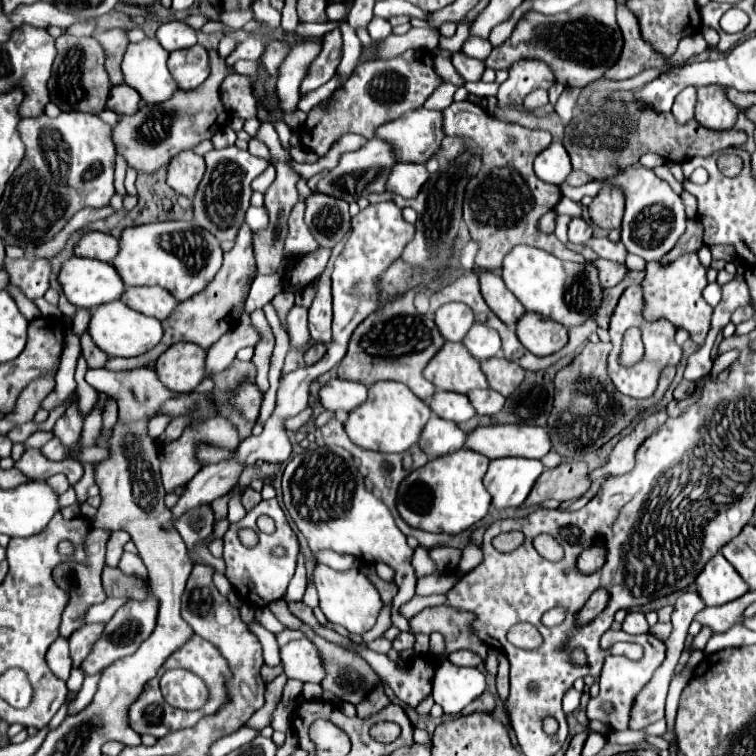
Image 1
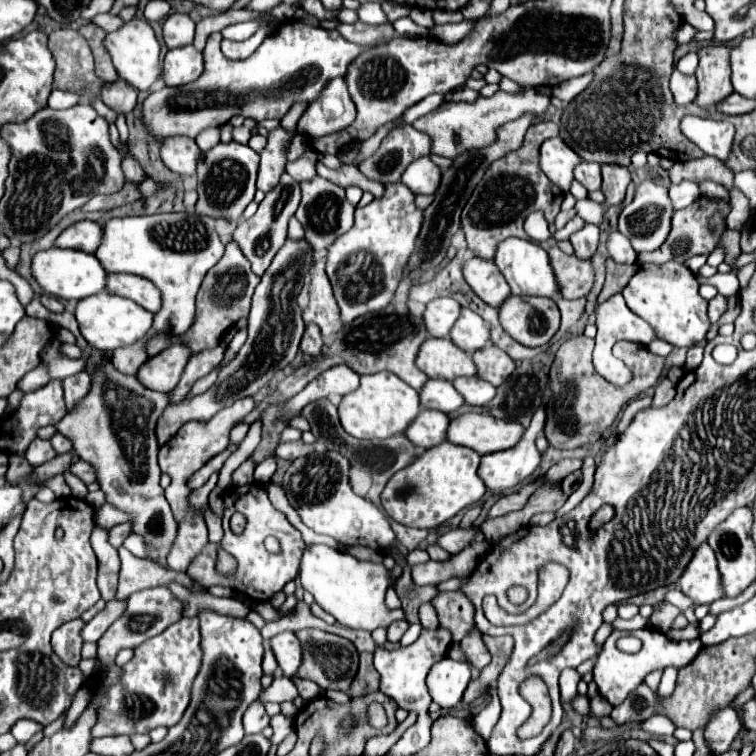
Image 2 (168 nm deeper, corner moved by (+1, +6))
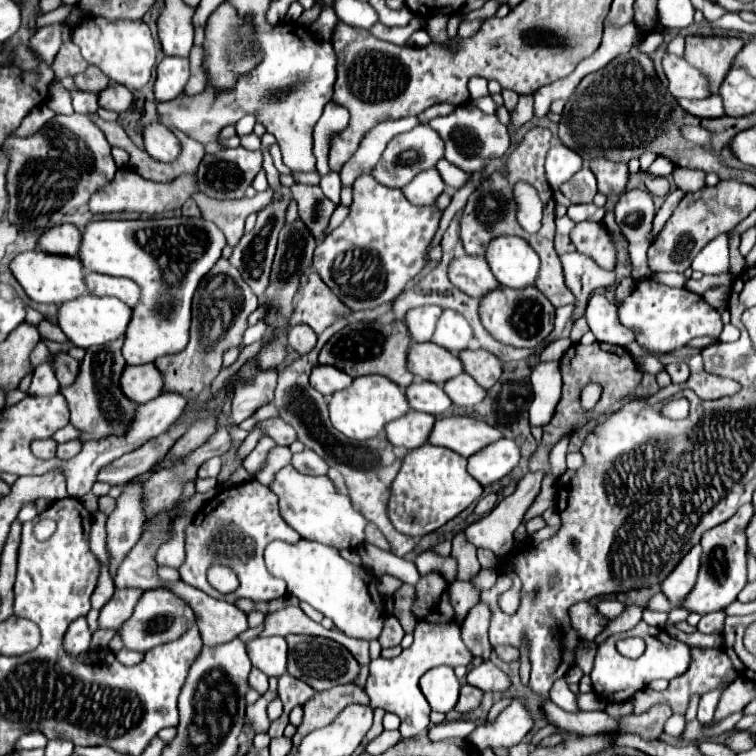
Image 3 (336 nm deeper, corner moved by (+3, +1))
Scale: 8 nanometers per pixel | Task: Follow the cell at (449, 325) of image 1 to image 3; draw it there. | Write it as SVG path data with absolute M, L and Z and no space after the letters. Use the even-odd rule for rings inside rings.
M420 306L420 308L412 308L408 310L408 316L404 318L410 338L414 342L428 342L434 334L436 328L436 320L440 318L442 308L440 306Z

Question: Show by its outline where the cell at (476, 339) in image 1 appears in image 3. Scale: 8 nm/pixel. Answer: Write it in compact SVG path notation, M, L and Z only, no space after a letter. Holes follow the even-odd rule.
M444 310L440 320L436 322L436 332L432 336L432 342L440 344L452 354L458 354L468 346L470 338L472 338L472 328L466 322L466 318L454 310Z

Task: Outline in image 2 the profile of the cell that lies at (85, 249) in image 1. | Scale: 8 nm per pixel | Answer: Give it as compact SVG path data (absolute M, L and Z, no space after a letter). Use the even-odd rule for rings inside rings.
M78 221L70 225L58 239L58 247L68 247L68 249L80 249L86 253L96 253L98 245L102 241L102 227L94 221Z

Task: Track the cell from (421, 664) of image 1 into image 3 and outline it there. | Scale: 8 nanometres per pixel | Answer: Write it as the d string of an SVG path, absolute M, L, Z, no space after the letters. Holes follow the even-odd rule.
M418 622L414 630L414 644L408 650L402 650L400 656L390 660L380 656L370 662L370 676L364 690L370 698L372 708L378 706L386 712L396 714L400 718L400 734L404 738L414 738L430 728L430 706L418 688L420 676L434 666L448 664L456 668L456 666L468 666L470 662L472 662L472 652L464 646L460 638L460 626L456 622L448 622L444 626Z

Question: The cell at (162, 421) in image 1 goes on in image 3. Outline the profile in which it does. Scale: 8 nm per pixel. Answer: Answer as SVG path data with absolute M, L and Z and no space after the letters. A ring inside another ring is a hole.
M260 320L260 322L258 322L258 324L254 324L254 326L250 326L250 328L246 330L246 334L244 334L242 348L244 348L244 346L248 346L248 344L252 344L252 342L256 342L256 340L260 340L266 332L268 332L268 324L266 324L264 320Z

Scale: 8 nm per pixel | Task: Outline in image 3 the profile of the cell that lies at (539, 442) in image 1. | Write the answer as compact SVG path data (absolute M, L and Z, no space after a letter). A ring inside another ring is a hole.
M454 416L454 418L438 418L428 442L434 446L444 446L458 452L464 458L470 458L490 442L502 438L502 434L488 426L482 420L468 418L468 416Z

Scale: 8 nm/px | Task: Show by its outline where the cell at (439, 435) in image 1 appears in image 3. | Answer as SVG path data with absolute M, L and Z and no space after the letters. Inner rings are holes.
M410 410L404 414L404 418L398 418L396 422L390 422L388 428L384 428L386 438L394 446L404 446L408 450L426 444L426 438L434 426L436 418L432 414L420 414L416 410Z

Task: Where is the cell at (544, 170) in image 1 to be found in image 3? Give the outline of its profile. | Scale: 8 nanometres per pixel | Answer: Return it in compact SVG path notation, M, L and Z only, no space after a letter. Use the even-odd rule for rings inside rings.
M564 144L552 146L546 156L546 178L554 190L566 180L570 180L578 170L582 168L580 154L574 154L574 150L568 150Z

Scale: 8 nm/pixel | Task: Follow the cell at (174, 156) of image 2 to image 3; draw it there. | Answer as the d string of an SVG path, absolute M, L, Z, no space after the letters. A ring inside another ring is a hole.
M160 122L148 124L142 136L144 136L144 148L152 158L160 162L172 162L178 158L180 142L164 124Z

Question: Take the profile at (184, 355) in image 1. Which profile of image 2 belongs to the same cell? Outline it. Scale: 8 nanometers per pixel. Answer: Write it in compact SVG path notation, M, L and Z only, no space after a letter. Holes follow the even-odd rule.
M174 343L166 347L162 353L150 357L138 371L138 381L152 389L152 391L172 391L174 385L178 385L182 377L182 369L186 367L188 359L192 357L192 351L182 345Z

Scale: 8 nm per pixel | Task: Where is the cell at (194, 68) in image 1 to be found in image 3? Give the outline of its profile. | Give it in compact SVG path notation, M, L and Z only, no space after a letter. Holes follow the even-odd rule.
M164 58L158 64L158 78L154 82L156 102L168 102L178 98L190 78L188 58Z

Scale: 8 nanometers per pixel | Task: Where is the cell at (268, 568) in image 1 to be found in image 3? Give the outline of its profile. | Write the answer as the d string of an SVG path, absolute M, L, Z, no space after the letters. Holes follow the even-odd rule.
M250 480L238 486L228 486L220 490L212 500L206 502L206 506L194 516L192 524L186 526L186 562L180 568L180 578L210 594L212 598L226 600L236 604L240 598L248 598L252 602L270 602L274 598L280 598L286 594L286 582L280 578L274 578L266 566L264 566L264 548L272 540L284 540L284 542L298 542L300 536L282 520L278 512L278 498L272 494L268 486L262 486L258 480ZM214 564L224 564L234 570L238 576L238 588L230 594L220 594L210 586L206 580L206 572Z

